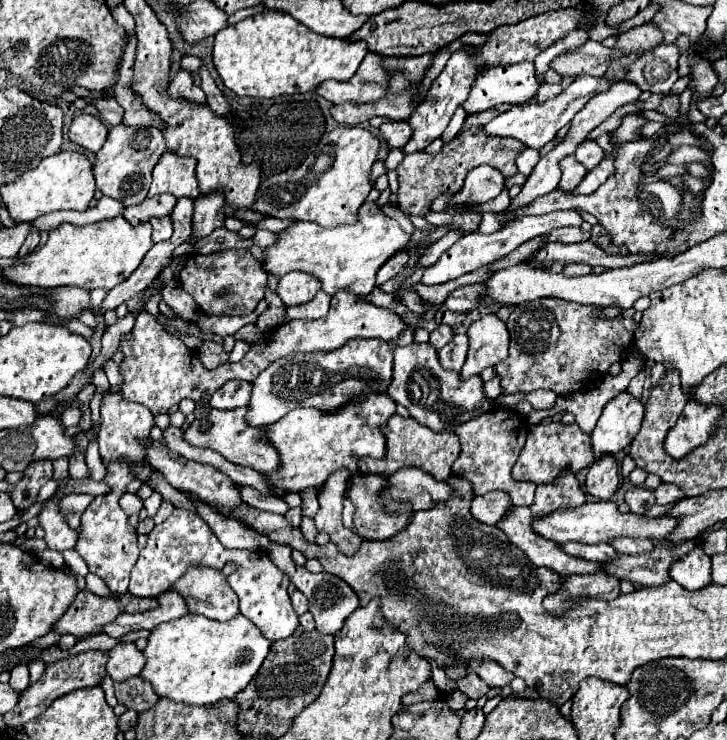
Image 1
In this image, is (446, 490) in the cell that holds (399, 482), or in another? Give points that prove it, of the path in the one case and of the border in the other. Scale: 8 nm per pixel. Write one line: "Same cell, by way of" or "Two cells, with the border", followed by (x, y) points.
Same cell, by way of (401, 478)

